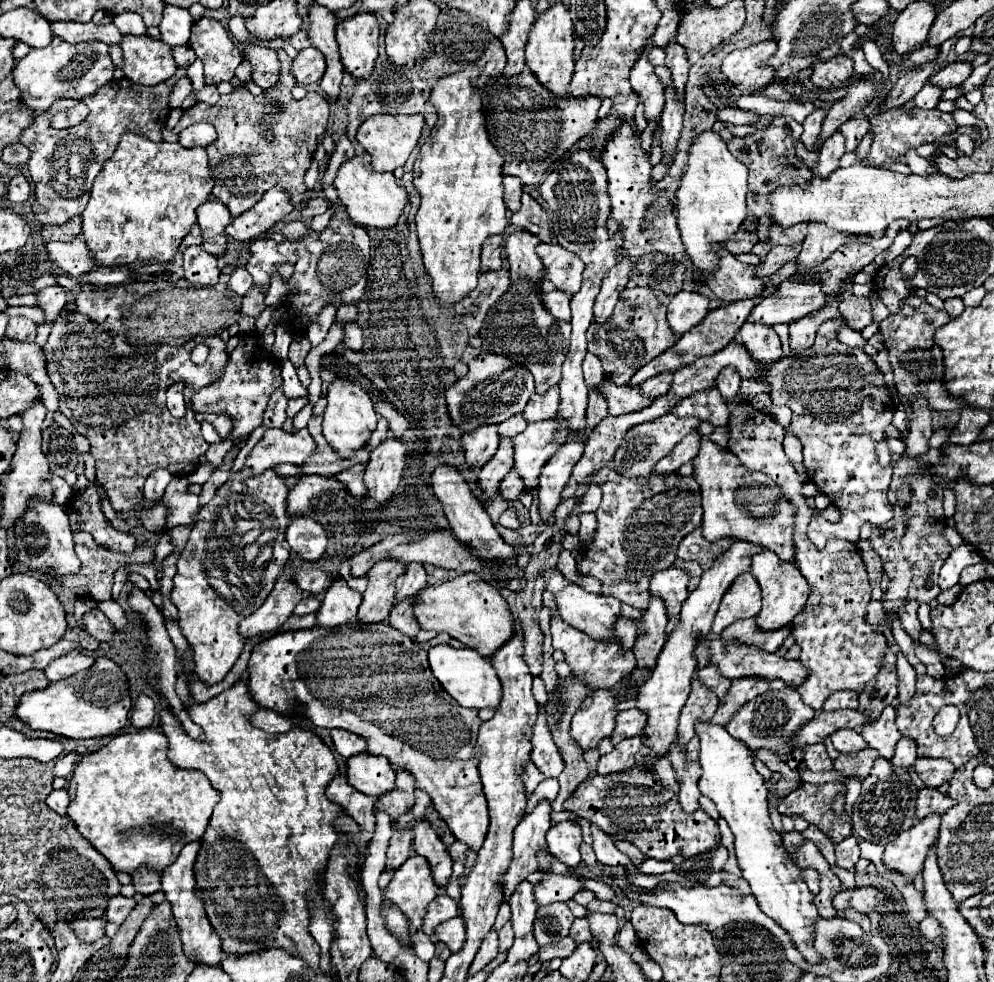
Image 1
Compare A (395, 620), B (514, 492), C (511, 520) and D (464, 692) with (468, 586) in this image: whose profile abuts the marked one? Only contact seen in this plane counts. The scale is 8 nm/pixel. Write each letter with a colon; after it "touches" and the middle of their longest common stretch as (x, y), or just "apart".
A: touches (413, 614)
B: apart
C: apart
D: touches (477, 652)

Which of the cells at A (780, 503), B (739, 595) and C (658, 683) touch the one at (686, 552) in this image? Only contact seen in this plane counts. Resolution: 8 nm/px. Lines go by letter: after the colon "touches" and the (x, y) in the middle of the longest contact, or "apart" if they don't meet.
A: touches (715, 539)
B: apart
C: touches (719, 555)

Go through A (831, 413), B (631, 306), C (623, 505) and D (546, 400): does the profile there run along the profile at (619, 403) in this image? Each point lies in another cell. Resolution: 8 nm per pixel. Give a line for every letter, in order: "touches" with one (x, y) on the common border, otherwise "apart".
A: touches (631, 412)
B: touches (616, 383)
C: apart
D: apart

